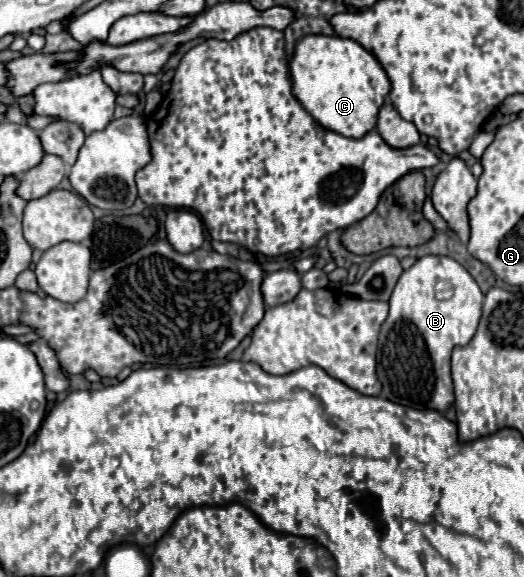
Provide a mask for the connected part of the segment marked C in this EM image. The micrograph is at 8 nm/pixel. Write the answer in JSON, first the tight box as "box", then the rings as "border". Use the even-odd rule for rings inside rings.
{"box":[289,36,391,138],"border":[[[303,36],[289,58],[291,92],[301,106],[327,130],[347,138],[363,138],[375,128],[379,108],[383,106],[391,82],[377,62],[361,44],[341,36]]]}

